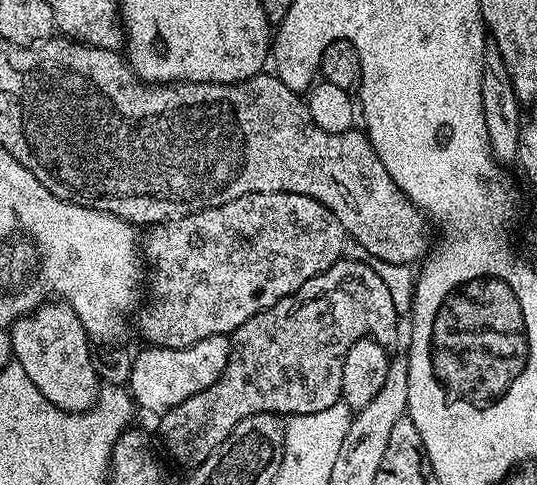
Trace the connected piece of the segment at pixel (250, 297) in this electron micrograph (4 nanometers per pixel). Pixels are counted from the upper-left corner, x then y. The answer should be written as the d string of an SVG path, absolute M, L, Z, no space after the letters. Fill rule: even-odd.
M287 192L244 194L239 196L239 200L231 200L222 206L212 206L182 218L169 218L166 222L159 222L155 226L148 227L143 234L143 258L147 263L149 303L145 307L142 305L136 311L135 330L138 330L146 338L146 343L149 346L162 346L163 348L175 348L176 350L191 348L191 344L199 344L199 340L207 340L207 336L215 336L216 334L232 335L234 330L237 330L243 324L247 324L247 320L251 320L251 316L255 316L260 310L271 308L279 300L283 300L294 294L299 288L303 288L303 284L307 284L307 280L311 280L327 268L331 268L331 264L335 264L342 257L346 246L347 235L340 226L339 220L333 218L331 211L322 202L302 194L288 194Z

